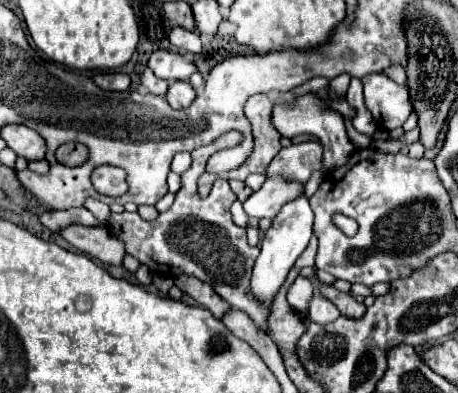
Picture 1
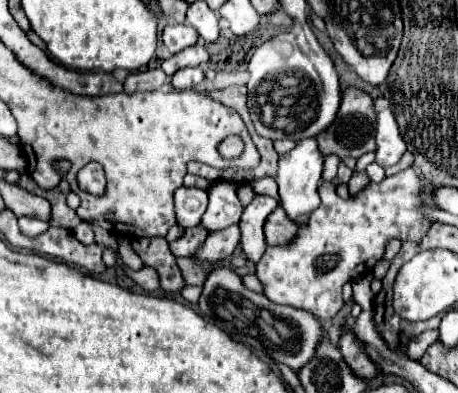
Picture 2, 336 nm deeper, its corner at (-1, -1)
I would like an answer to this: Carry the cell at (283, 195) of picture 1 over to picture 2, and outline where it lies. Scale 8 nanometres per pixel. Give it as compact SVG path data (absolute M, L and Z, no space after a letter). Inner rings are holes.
M229 225L225 229L209 233L207 241L203 243L203 249L195 255L199 261L209 261L209 263L219 263L227 257L233 255L235 247L241 241L241 229L239 225Z

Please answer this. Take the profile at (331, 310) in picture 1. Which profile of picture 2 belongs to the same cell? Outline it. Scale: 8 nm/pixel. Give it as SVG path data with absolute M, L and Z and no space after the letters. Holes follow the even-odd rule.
M413 167L403 169L391 177L385 177L381 183L369 183L365 189L361 189L357 195L351 195L349 199L341 199L335 193L335 185L327 181L319 185L319 195L321 205L311 213L309 225L305 229L299 229L299 237L289 247L269 247L261 261L257 263L257 277L261 279L265 295L271 301L311 311L313 315L323 319L323 323L329 323L343 307L341 287L363 273L371 273L375 263L383 259L385 247L391 239L419 243L427 235L431 219L429 215L423 213L425 209L423 185L419 173Z

